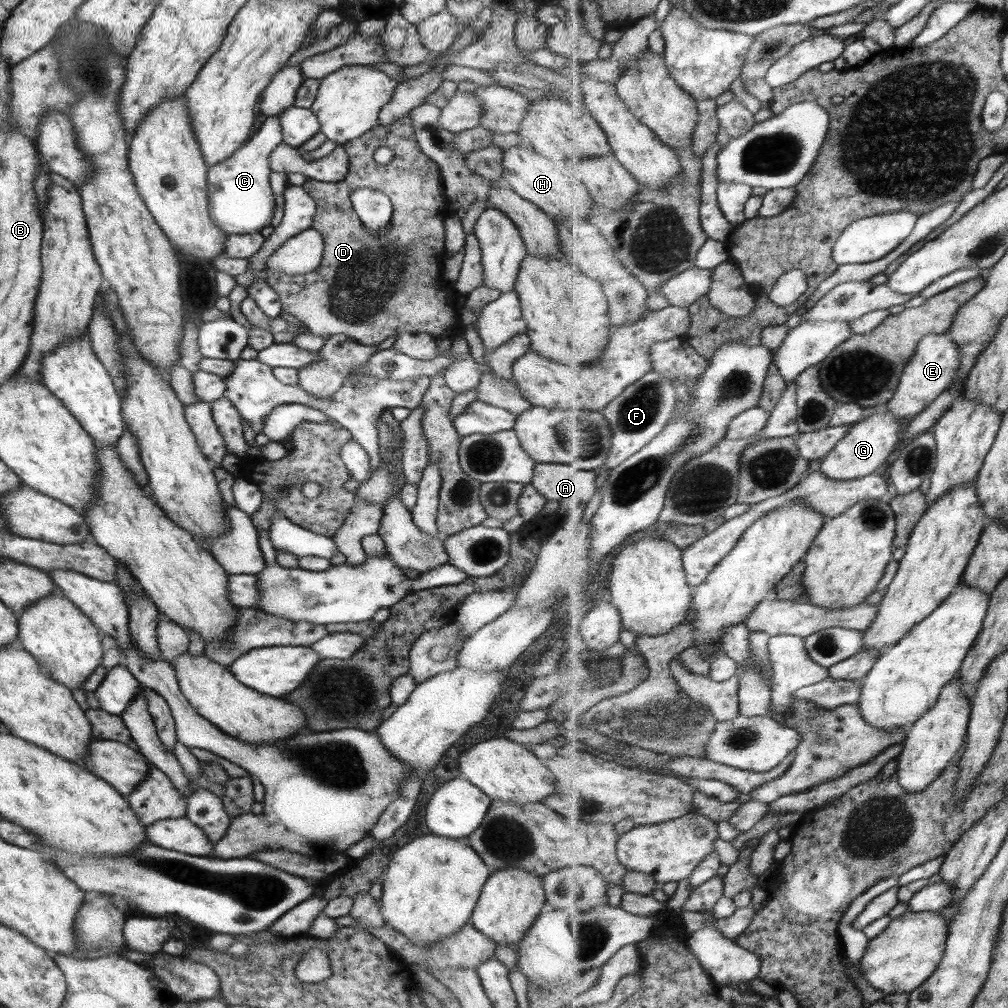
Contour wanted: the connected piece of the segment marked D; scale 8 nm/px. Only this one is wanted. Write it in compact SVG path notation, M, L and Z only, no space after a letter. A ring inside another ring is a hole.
M408 115L405 117L399 117L397 120L394 120L392 124L387 126L375 126L372 130L365 132L365 134L359 137L359 139L348 141L341 146L348 159L347 175L345 175L345 179L336 183L322 183L314 181L313 179L305 179L305 182L303 182L300 187L315 204L315 215L310 227L313 230L316 230L323 239L323 252L321 253L321 262L319 262L319 266L317 266L313 272L307 272L307 274L287 276L287 274L275 274L275 272L271 272L271 274L267 274L265 277L266 283L279 297L282 311L291 314L293 318L299 320L299 322L307 328L307 332L314 334L315 336L329 338L329 336L334 334L344 334L345 336L352 338L357 344L363 346L376 346L380 342L383 342L385 338L393 336L393 334L399 334L400 332L424 332L434 338L441 336L446 332L453 332L455 335L458 334L458 330L463 327L458 319L459 312L461 311L461 307L457 305L459 295L452 293L452 287L441 280L441 264L447 256L444 247L443 221L446 218L449 218L453 212L451 212L449 205L447 204L447 199L443 195L439 168L436 167L429 158L425 157L425 155L421 153L421 150L419 150L419 147L417 147L417 142L415 141L415 137L413 137L413 122L409 120ZM379 147L387 147L394 152L392 160L385 165L379 165L372 161L372 154L375 149ZM359 188L367 188L381 192L383 195L387 196L387 199L391 202L392 215L390 216L390 221L388 222L384 233L375 236L367 229L358 226L358 218L356 217L355 211L351 209L349 197L353 190Z

